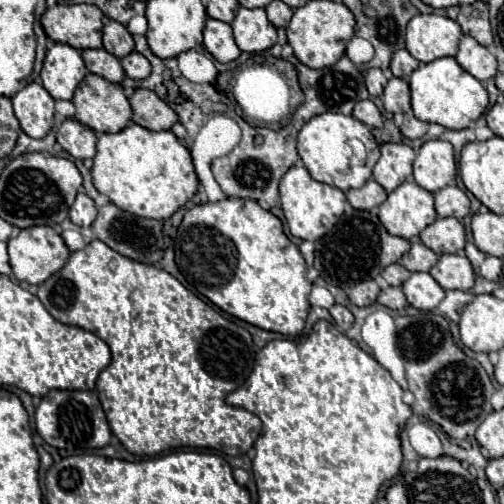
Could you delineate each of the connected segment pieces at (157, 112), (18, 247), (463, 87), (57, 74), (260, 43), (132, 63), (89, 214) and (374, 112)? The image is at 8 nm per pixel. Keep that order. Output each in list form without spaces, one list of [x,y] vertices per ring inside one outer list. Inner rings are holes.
[[[144,88],[134,90],[134,94],[130,96],[130,106],[132,106],[132,122],[154,132],[170,130],[170,126],[178,122],[176,112],[152,90]]]
[[[32,226],[32,228],[20,230],[20,234],[16,238],[8,240],[8,256],[10,256],[10,266],[12,266],[16,280],[20,280],[20,282],[26,280],[28,284],[42,284],[48,276],[52,276],[66,264],[70,250],[66,248],[64,240],[56,234],[54,228]]]
[[[436,58],[434,62],[420,64],[408,78],[412,110],[418,120],[436,122],[450,130],[464,130],[478,120],[488,106],[488,92],[474,76],[470,76],[454,58]]]
[[[52,44],[42,66],[42,86],[54,100],[72,100],[76,86],[84,80],[86,66],[80,50],[68,44]]]
[[[240,8],[234,22],[234,40],[242,52],[264,52],[278,40],[276,28],[268,22],[264,8]]]
[[[130,52],[128,56],[124,56],[122,60],[122,68],[124,68],[124,72],[126,72],[126,76],[128,78],[132,78],[132,80],[142,80],[142,78],[146,78],[148,74],[150,74],[150,62],[142,56],[142,54],[138,54],[138,52]]]
[[[80,192],[80,194],[76,196],[76,202],[74,202],[72,208],[70,208],[68,218],[70,218],[76,226],[80,226],[80,228],[88,228],[88,226],[94,222],[94,218],[96,218],[96,206],[94,206],[94,202],[92,202],[86,194]]]
[[[362,100],[354,106],[354,112],[352,112],[354,118],[358,118],[360,122],[364,122],[366,126],[370,128],[382,128],[382,114],[380,110],[376,108],[376,104],[372,100]]]

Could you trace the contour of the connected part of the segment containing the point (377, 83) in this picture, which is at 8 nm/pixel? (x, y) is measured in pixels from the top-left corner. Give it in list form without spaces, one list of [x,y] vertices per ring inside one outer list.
[[[370,68],[366,72],[366,88],[370,96],[382,96],[382,90],[386,86],[386,76],[382,74],[380,68]]]

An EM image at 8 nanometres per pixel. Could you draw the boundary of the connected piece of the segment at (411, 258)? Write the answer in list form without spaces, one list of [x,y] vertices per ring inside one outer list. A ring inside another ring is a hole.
[[[422,242],[412,244],[412,248],[400,260],[400,264],[406,266],[410,272],[428,272],[436,262],[438,262],[438,256]]]

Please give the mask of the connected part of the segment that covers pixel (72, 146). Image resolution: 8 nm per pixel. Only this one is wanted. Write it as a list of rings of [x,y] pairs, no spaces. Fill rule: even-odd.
[[[64,120],[56,132],[56,140],[64,152],[72,158],[90,160],[96,154],[96,136],[90,128],[82,126],[78,120]]]

